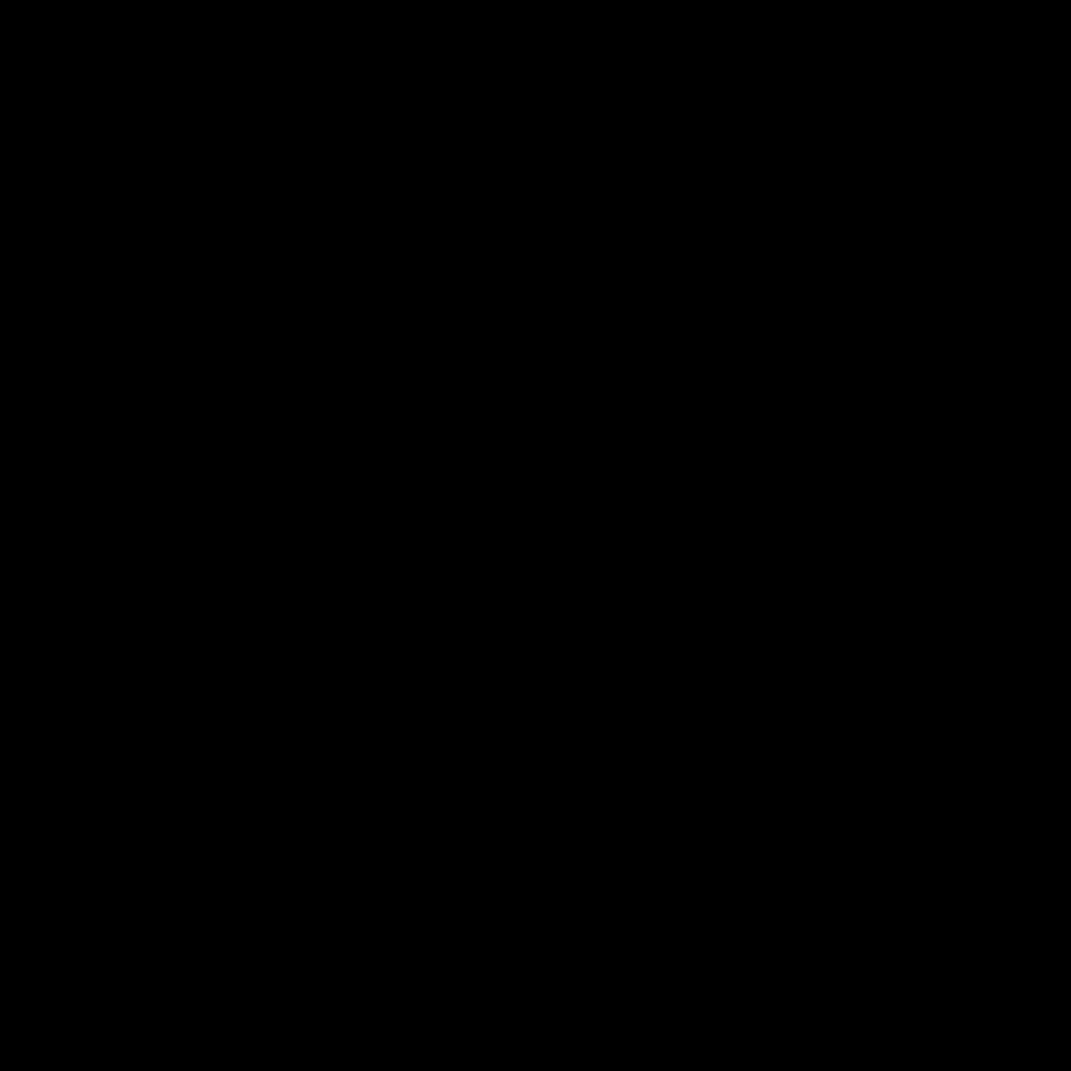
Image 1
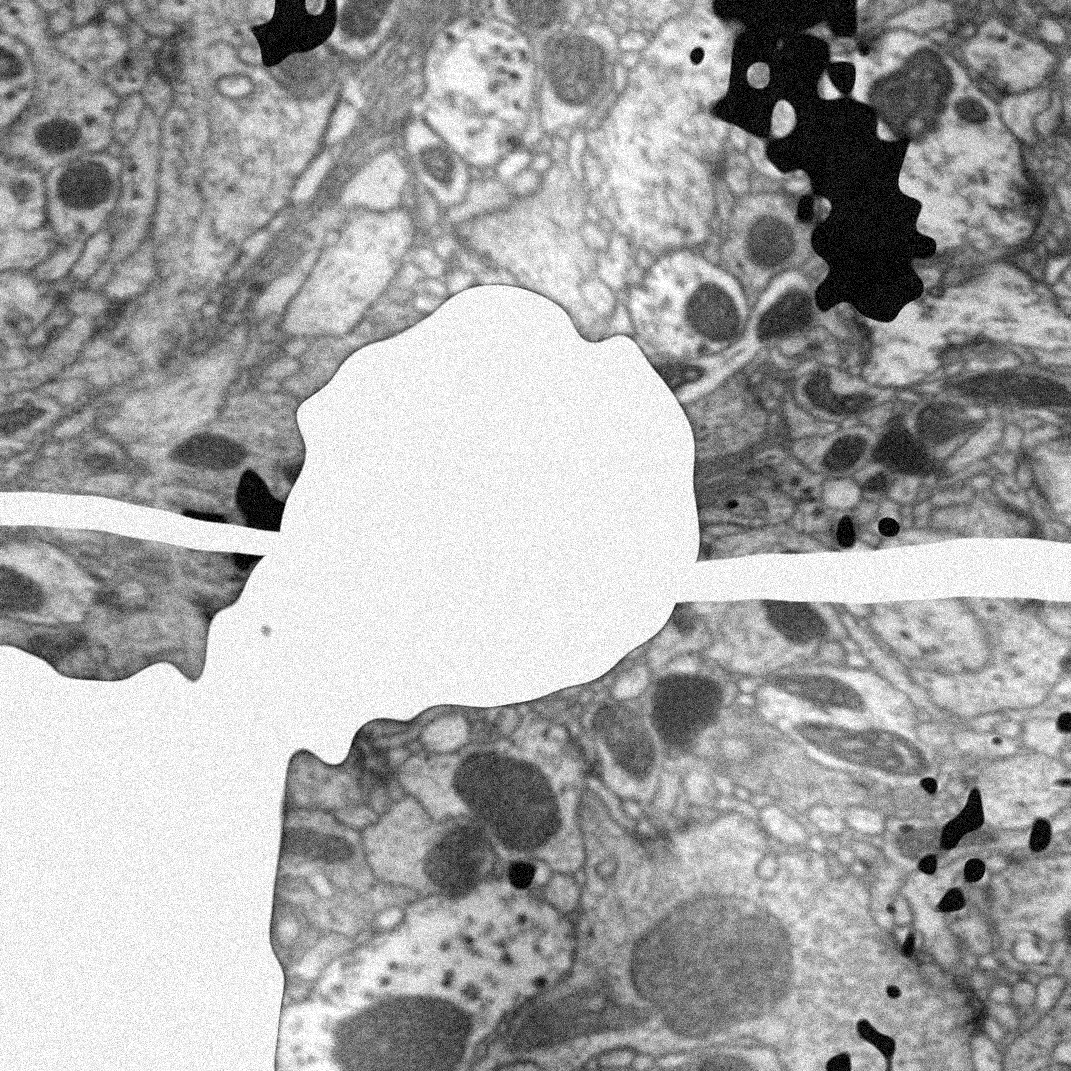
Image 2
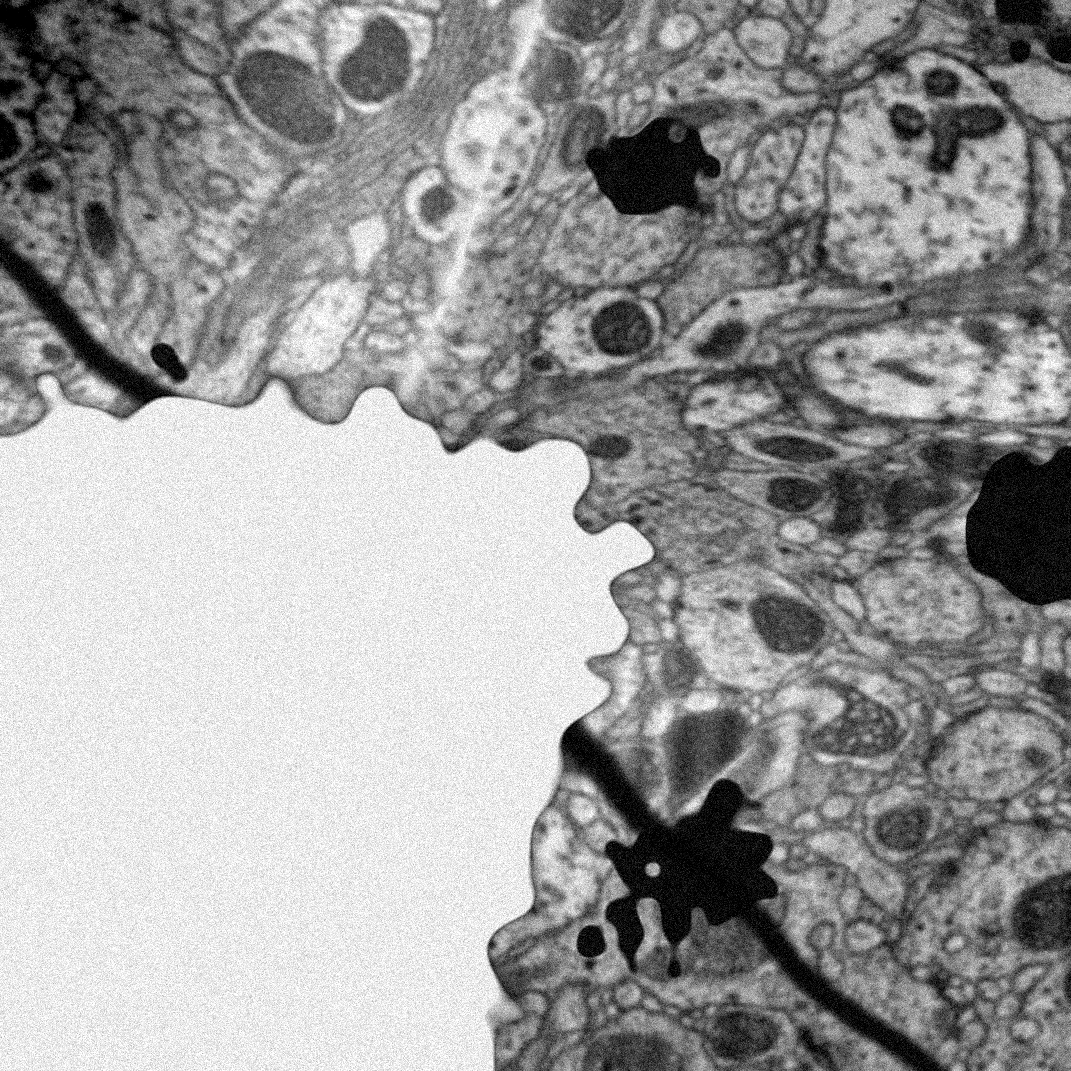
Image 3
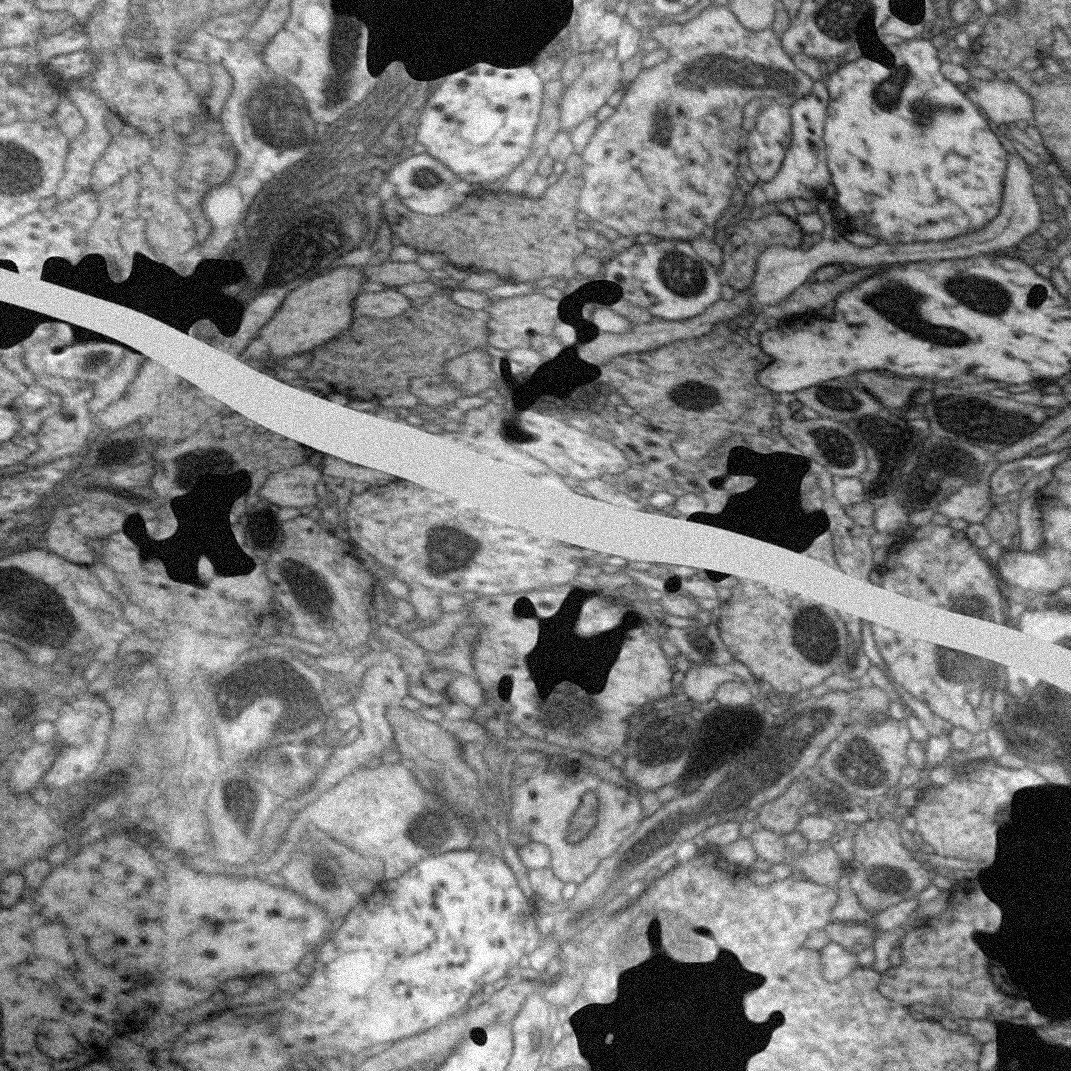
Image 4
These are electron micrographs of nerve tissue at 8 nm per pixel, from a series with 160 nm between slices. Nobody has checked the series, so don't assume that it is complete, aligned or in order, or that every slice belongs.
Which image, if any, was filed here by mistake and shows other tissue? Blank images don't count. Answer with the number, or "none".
none

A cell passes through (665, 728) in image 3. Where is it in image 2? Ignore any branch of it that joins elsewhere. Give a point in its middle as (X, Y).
(632, 683)

